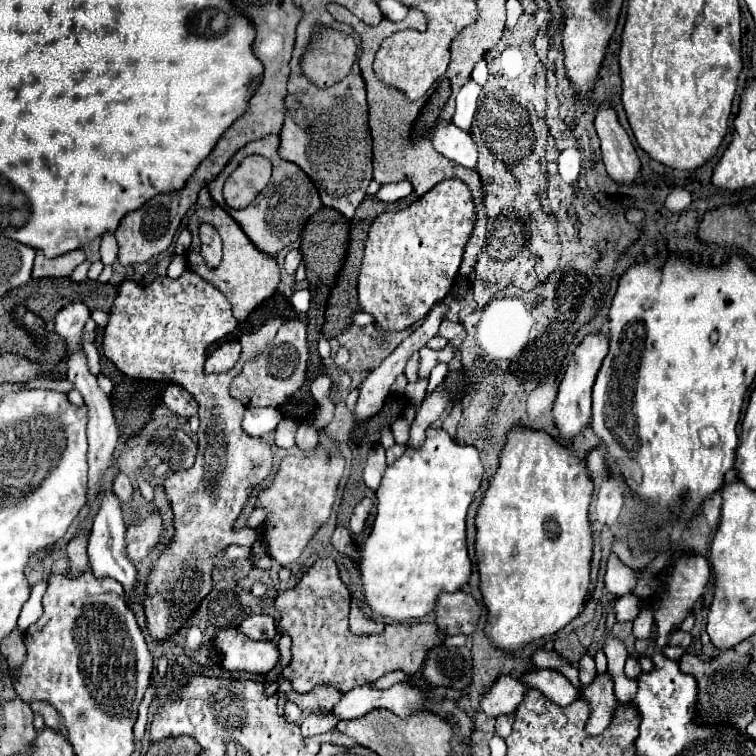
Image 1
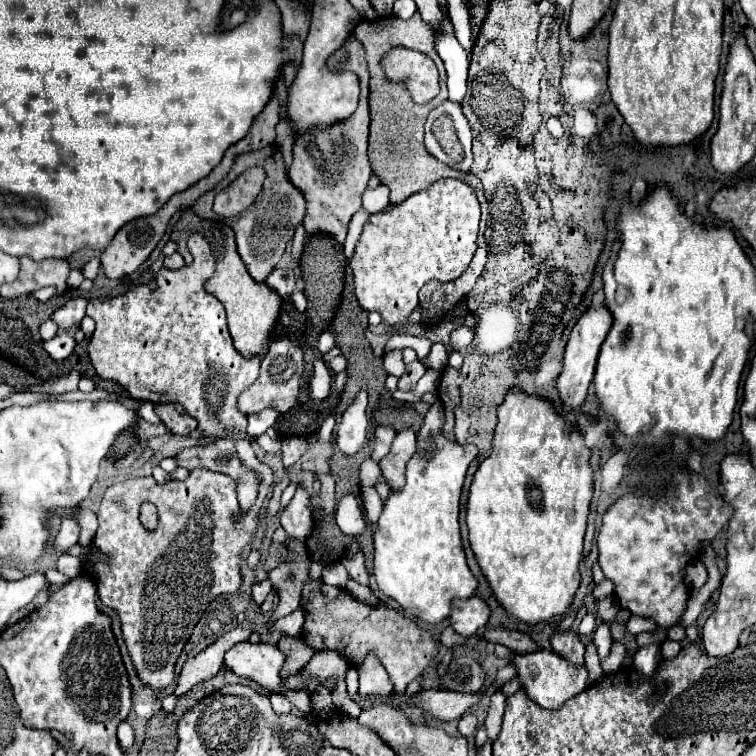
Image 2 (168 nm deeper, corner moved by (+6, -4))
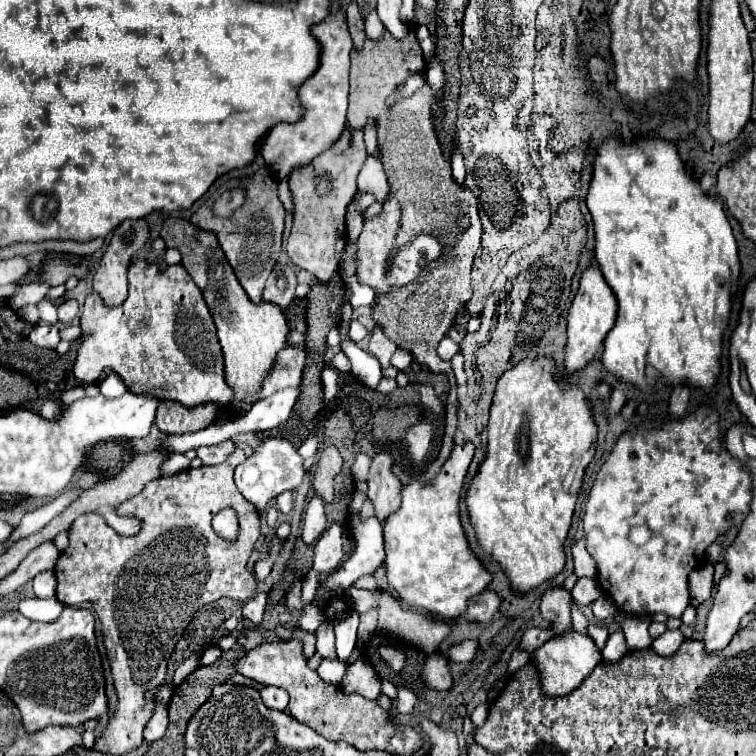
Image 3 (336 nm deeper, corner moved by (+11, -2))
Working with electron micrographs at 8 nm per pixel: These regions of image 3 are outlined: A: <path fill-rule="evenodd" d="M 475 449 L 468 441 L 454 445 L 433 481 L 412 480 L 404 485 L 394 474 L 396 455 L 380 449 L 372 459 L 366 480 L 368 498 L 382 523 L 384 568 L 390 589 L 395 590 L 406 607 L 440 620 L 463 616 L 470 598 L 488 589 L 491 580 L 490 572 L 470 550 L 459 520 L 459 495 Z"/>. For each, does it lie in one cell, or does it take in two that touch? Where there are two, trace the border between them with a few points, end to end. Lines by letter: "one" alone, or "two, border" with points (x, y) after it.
A: two, border (402, 485), (399, 491), (401, 499), (398, 507), (382, 523)

